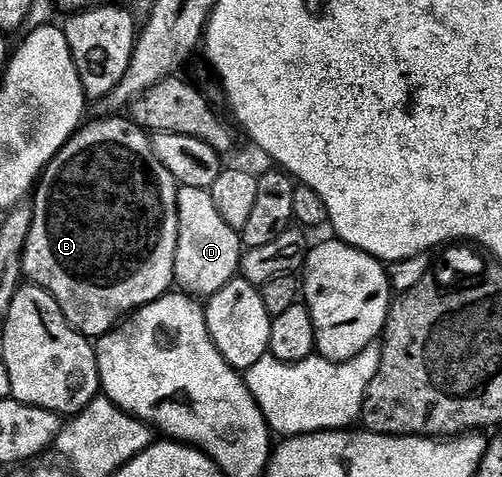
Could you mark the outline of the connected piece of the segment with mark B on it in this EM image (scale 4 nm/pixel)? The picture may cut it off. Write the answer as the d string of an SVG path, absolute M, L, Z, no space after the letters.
M128 117L101 118L98 122L86 121L77 133L69 137L69 142L63 144L60 154L55 155L45 165L45 171L37 179L37 185L31 194L31 220L30 233L27 236L25 251L23 252L24 277L30 283L43 288L59 304L63 316L80 332L84 338L99 339L126 316L138 310L140 306L151 304L165 294L170 293L174 285L175 252L177 251L177 237L179 236L179 220L177 219L177 192L179 184L159 164L159 156L155 156L153 139L146 131L138 128Z

